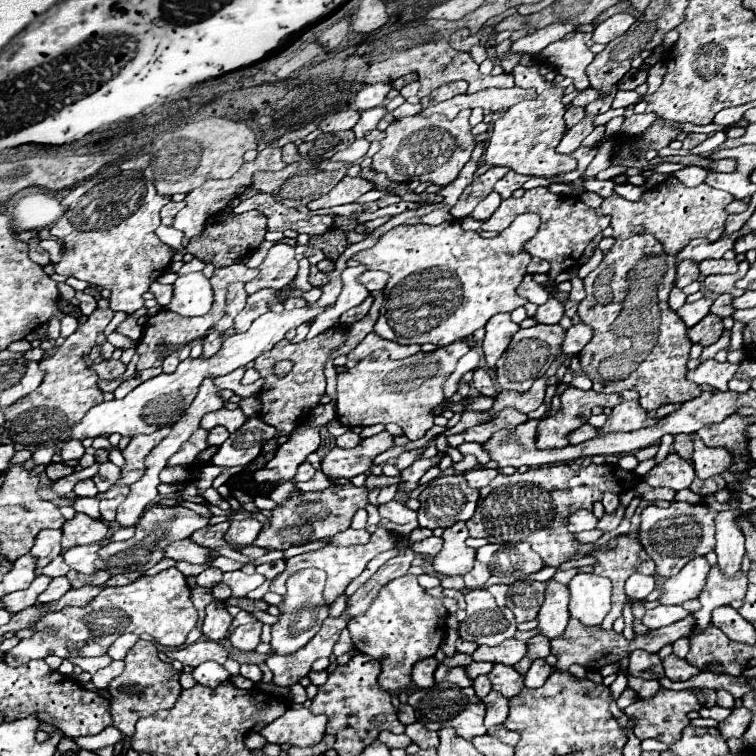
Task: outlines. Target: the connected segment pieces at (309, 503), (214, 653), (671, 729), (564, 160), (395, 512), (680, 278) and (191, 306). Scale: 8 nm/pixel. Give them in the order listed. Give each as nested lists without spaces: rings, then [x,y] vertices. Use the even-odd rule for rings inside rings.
[[[367,475],[365,487],[355,487],[355,485],[335,485],[323,491],[313,491],[313,493],[297,493],[289,501],[281,503],[277,509],[273,509],[273,515],[267,525],[263,525],[261,535],[257,537],[255,545],[265,547],[265,549],[289,549],[293,545],[305,545],[309,541],[333,537],[339,531],[349,529],[351,519],[359,507],[367,505],[367,493],[373,487],[387,487],[391,483],[397,483],[399,477],[375,477]]]
[[[199,639],[193,645],[187,645],[187,647],[181,647],[181,649],[169,649],[167,657],[169,659],[177,659],[183,665],[197,667],[197,665],[201,665],[205,661],[225,663],[227,661],[227,651],[225,651],[225,647],[221,643]]]
[[[661,689],[651,699],[637,699],[633,705],[629,705],[625,709],[625,715],[633,719],[635,723],[633,732],[641,741],[655,738],[659,741],[665,741],[665,743],[675,743],[675,741],[681,739],[681,731],[690,724],[687,713],[689,711],[699,711],[699,709],[701,709],[701,705],[691,691]]]
[[[519,63],[513,69],[515,85],[520,88],[533,87],[537,97],[535,99],[525,99],[517,105],[513,105],[503,117],[499,117],[493,123],[491,139],[487,143],[487,149],[483,153],[483,159],[487,165],[503,165],[513,169],[515,173],[521,175],[557,175],[557,173],[567,173],[577,168],[577,161],[571,155],[561,155],[557,153],[557,145],[561,137],[565,135],[565,105],[563,105],[563,95],[565,89],[557,87],[555,83],[547,83],[541,73],[539,65],[521,65]]]
[[[389,501],[385,505],[379,505],[379,515],[383,519],[393,521],[393,523],[411,523],[411,521],[417,521],[417,513],[407,509],[399,501]]]
[[[685,259],[685,261],[681,261],[677,265],[677,281],[675,281],[675,285],[683,289],[691,281],[697,281],[697,277],[699,277],[699,265],[695,261],[691,261],[691,259]]]
[[[201,271],[179,277],[173,283],[173,287],[175,287],[175,293],[173,293],[171,303],[167,305],[169,311],[187,315],[187,317],[209,313],[213,305],[213,289],[211,289],[209,279]]]

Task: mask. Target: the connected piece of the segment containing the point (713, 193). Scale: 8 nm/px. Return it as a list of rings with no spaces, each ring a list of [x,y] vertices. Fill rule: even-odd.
[[[671,175],[661,185],[647,189],[641,201],[627,201],[619,195],[603,199],[603,205],[597,209],[597,213],[611,217],[615,239],[627,239],[635,235],[633,233],[635,225],[643,225],[645,233],[653,233],[663,243],[665,253],[677,255],[691,239],[705,237],[709,241],[717,241],[725,231],[725,219],[729,215],[725,207],[733,199],[735,199],[733,195],[713,189],[707,183],[701,183],[697,187],[687,187],[675,175]]]

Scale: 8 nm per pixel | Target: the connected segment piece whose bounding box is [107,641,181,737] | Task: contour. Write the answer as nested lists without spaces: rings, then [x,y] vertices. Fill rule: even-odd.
[[[137,641],[135,647],[125,657],[123,675],[113,679],[107,691],[113,697],[111,699],[113,725],[123,733],[123,737],[131,737],[135,733],[135,723],[139,717],[173,707],[173,703],[181,693],[179,671],[175,671],[171,663],[165,663],[157,657],[157,647],[151,641]]]

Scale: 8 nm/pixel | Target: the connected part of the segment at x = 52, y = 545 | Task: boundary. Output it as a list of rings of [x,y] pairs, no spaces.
[[[41,531],[37,537],[35,537],[35,545],[31,547],[31,557],[35,557],[35,573],[41,575],[41,569],[53,561],[59,553],[61,553],[61,531]]]

